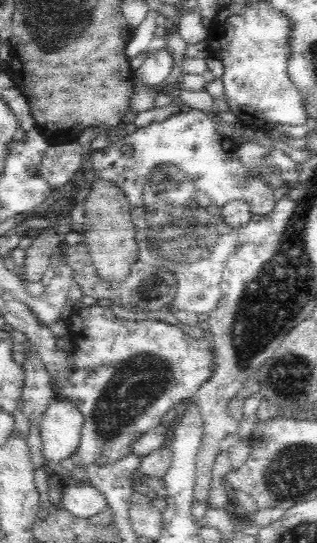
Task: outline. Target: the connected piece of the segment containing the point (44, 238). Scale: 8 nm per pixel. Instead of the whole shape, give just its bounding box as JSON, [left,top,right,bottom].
[24,226,60,283]

